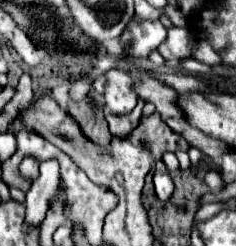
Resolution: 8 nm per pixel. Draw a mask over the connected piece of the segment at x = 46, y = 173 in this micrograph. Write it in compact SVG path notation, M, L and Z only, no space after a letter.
M43 161L39 165L39 177L33 181L31 189L27 191L25 213L27 213L27 229L37 229L45 213L49 209L49 199L57 191L59 185L59 163L57 161Z

